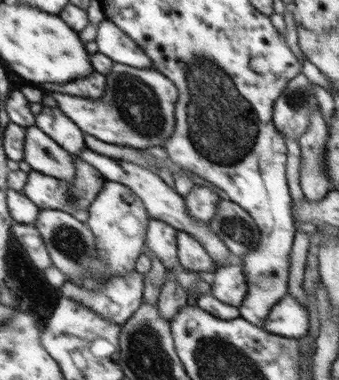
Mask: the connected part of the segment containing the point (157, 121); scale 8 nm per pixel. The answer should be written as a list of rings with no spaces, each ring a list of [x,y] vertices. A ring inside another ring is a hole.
[[[114,63],[105,83],[105,97],[83,99],[69,94],[51,95],[59,109],[69,117],[79,129],[111,145],[133,147],[141,151],[150,147],[163,147],[172,135],[176,101],[179,97],[177,87],[164,74],[155,69],[136,69],[121,63]]]

